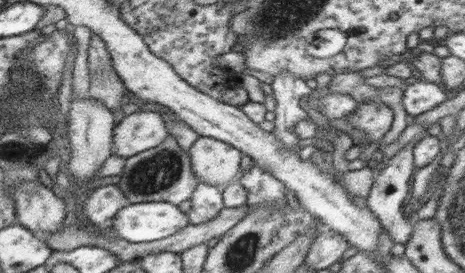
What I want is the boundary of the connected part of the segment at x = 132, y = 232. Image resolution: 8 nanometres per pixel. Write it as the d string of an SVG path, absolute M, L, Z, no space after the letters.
M170 202L128 204L114 216L112 235L132 243L148 243L168 238L188 224L188 214Z

